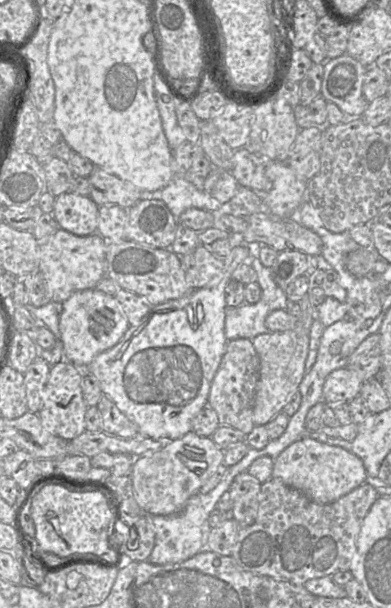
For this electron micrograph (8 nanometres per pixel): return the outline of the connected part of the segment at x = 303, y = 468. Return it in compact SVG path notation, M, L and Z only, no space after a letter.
M303 436L274 459L272 477L299 490L318 504L332 503L367 482L362 460L343 448L330 446Z

